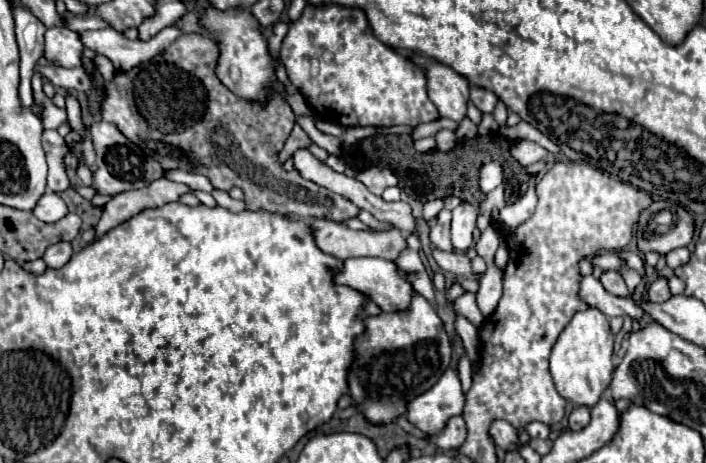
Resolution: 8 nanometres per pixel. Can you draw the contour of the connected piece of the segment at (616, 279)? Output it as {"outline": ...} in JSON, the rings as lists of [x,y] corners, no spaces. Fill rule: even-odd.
{"outline":[[[606,271],[600,277],[600,283],[604,285],[604,289],[616,297],[630,297],[630,291],[626,289],[626,283],[622,279],[622,275],[618,271]]]}

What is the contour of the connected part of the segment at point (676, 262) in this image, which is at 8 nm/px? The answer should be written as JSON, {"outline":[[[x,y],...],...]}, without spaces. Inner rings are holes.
{"outline":[[[686,247],[672,249],[672,251],[666,255],[666,263],[668,263],[668,267],[672,267],[672,269],[688,263],[688,259],[690,259],[690,251],[688,251]]]}

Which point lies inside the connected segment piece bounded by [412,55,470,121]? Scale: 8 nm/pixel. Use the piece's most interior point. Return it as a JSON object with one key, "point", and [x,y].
{"point":[449,91]}

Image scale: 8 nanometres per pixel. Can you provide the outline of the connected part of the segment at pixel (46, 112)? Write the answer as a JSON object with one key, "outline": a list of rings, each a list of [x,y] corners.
{"outline":[[[36,71],[32,77],[32,89],[36,95],[36,101],[42,105],[42,123],[46,129],[58,129],[62,123],[66,123],[66,111],[58,109],[42,91],[42,75]]]}

